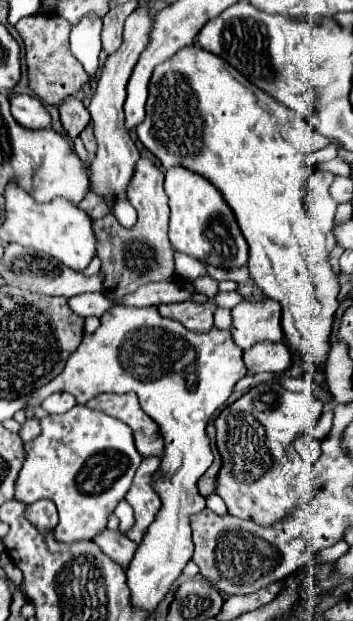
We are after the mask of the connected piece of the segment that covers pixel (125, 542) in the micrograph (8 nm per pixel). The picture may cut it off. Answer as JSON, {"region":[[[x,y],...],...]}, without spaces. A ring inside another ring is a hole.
{"region":[[[99,531],[93,541],[101,547],[101,551],[105,555],[109,555],[113,561],[121,563],[123,567],[127,567],[127,563],[133,559],[133,553],[137,549],[137,543],[133,543],[131,539],[127,539],[121,531]]]}

